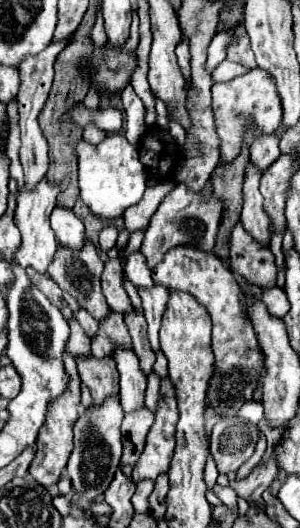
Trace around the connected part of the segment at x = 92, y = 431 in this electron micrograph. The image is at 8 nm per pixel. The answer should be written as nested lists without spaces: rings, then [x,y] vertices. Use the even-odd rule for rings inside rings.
[[[110,395],[104,399],[104,403],[100,405],[92,403],[88,409],[82,409],[78,421],[74,423],[74,451],[68,459],[66,473],[72,479],[72,489],[74,489],[72,501],[78,503],[80,507],[92,505],[94,499],[106,491],[110,479],[114,479],[114,471],[122,455],[122,433],[120,433],[122,419],[124,419],[124,411],[120,405],[120,397]]]

